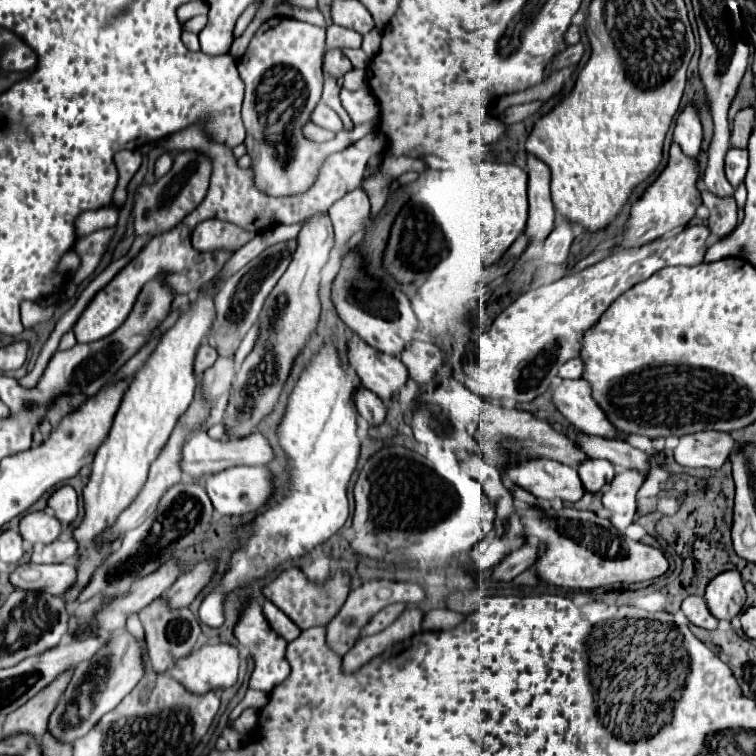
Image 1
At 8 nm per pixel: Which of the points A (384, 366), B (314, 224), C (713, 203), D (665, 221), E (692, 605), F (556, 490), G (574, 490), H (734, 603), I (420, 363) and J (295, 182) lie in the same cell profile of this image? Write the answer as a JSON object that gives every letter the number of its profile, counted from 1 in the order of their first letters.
{"A":1,"B":2,"C":3,"D":4,"E":5,"F":6,"G":6,"H":7,"I":8,"J":9}

